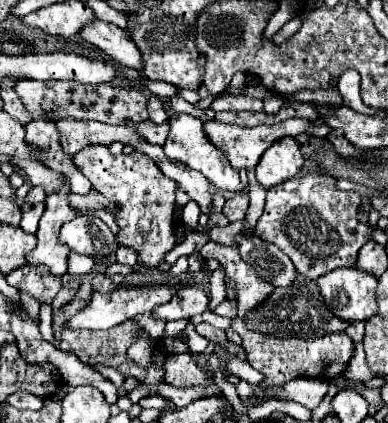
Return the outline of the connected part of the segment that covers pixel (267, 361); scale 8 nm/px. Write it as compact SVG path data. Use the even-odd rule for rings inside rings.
M234 328L234 330L242 338L242 346L248 352L248 362L266 376L262 382L264 388L280 386L298 376L330 380L334 376L340 376L346 370L352 354L354 354L354 344L344 332L326 334L326 336L314 338L314 340L296 340L296 338L268 338L268 336L256 334L248 328Z

